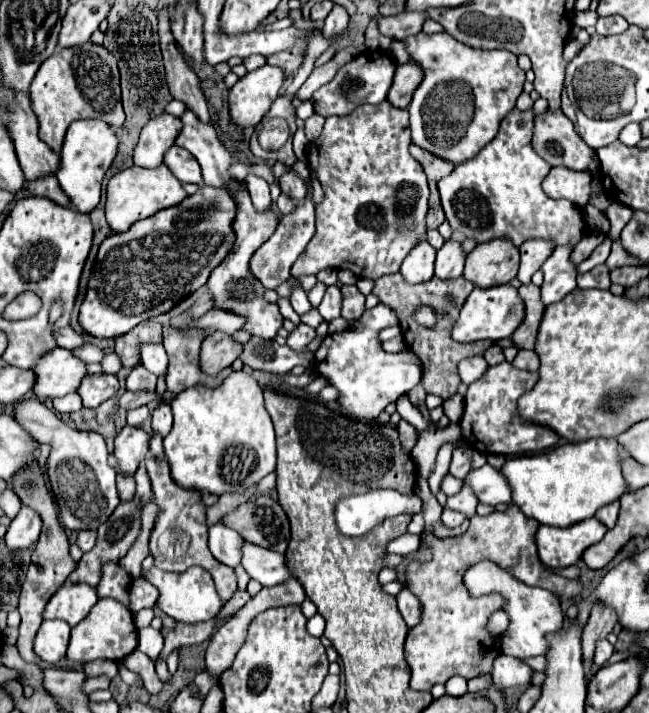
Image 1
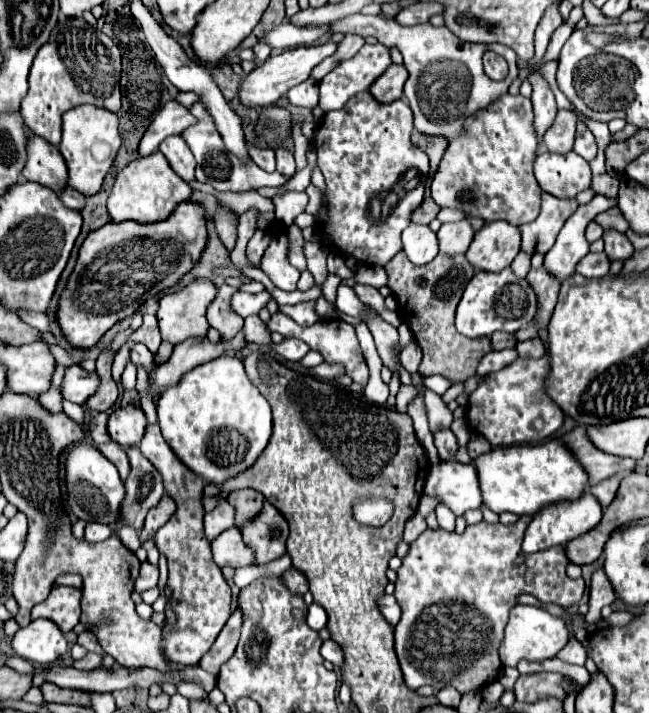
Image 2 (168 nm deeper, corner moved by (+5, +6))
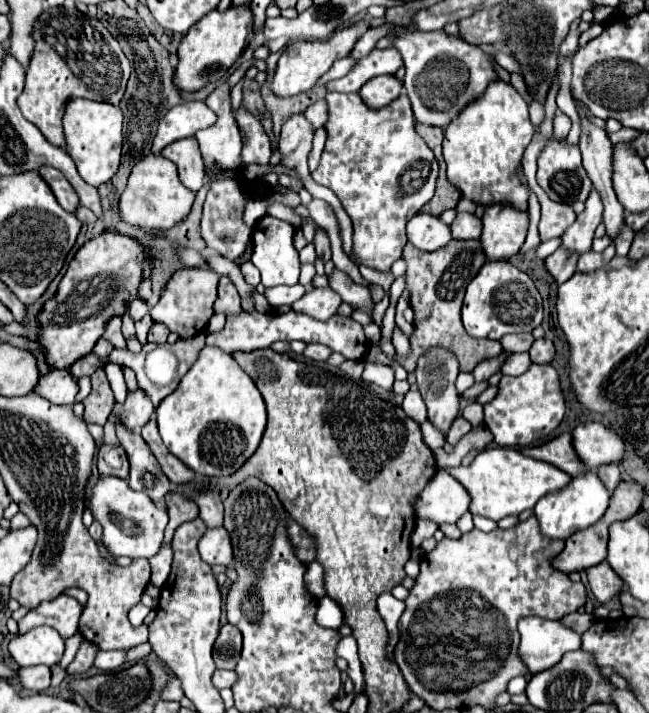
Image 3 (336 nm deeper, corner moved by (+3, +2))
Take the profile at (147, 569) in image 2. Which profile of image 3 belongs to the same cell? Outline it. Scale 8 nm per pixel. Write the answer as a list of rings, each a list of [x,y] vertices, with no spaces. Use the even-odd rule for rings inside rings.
[[[161,546],[161,550],[149,560],[151,564],[151,584],[161,588],[163,582],[167,580],[169,576],[169,570],[171,570],[171,558],[173,558],[173,552],[171,552],[171,546]]]

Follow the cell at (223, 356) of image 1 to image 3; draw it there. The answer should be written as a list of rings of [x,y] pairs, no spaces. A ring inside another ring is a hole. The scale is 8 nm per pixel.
[[[223,276],[221,282],[219,282],[219,296],[215,300],[215,306],[213,306],[215,314],[225,314],[225,316],[231,316],[231,314],[241,314],[241,302],[239,302],[239,294],[233,286],[233,282]]]

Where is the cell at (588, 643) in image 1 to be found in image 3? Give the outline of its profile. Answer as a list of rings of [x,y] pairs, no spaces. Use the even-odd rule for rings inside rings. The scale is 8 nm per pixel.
[[[601,562],[597,566],[591,566],[587,570],[587,578],[589,578],[591,592],[595,594],[595,598],[601,604],[609,602],[613,596],[617,596],[623,590],[621,578],[615,576],[615,572],[611,570],[611,566],[607,562]]]

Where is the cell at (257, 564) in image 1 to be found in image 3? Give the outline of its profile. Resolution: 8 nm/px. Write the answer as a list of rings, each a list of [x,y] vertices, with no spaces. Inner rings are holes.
[[[225,528],[207,530],[205,536],[199,540],[199,554],[211,566],[213,564],[229,566],[233,562],[233,546],[227,530]]]

